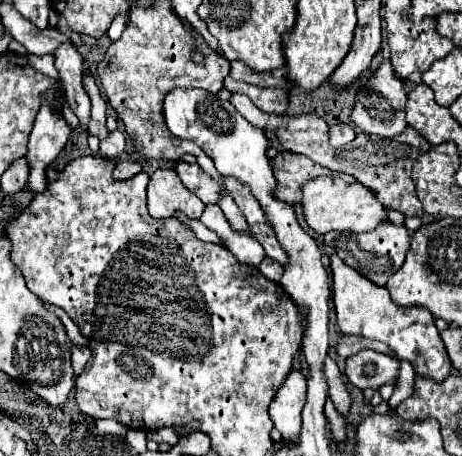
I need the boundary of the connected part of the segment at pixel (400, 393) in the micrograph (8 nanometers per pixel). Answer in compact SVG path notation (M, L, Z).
M402 361L400 363L400 375L398 375L398 383L394 385L394 395L390 397L388 404L394 410L402 401L406 401L410 395L414 395L414 369L410 363Z

